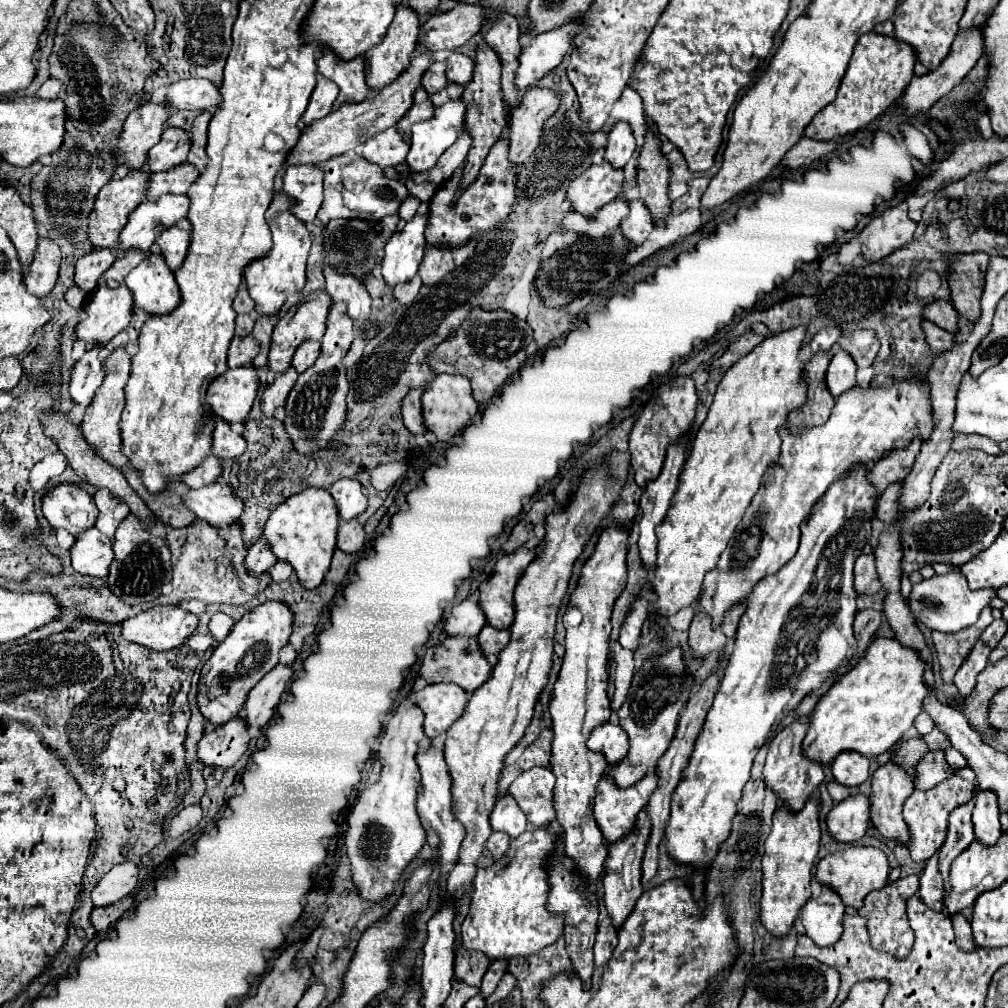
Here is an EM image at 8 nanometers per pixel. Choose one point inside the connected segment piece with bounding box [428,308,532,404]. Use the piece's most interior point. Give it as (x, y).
(489, 346)

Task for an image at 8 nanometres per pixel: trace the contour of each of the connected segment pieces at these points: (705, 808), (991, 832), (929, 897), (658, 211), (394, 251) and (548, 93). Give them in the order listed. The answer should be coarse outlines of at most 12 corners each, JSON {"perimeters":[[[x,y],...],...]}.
{"perimeters":[[[852,468],[746,598],[664,846],[708,868],[752,762],[856,652]],[[978,790],[974,834],[990,846],[1002,834],[994,792]],[[938,854],[920,876],[920,900],[936,912],[944,910],[944,886]],[[650,128],[638,150],[638,188],[650,214],[670,214],[668,160]],[[416,214],[384,246],[388,286],[408,282],[424,258],[428,216]],[[530,88],[508,122],[508,160],[528,162],[560,98]]]}

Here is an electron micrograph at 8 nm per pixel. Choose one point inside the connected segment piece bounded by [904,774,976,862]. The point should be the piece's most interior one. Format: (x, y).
(927, 813)

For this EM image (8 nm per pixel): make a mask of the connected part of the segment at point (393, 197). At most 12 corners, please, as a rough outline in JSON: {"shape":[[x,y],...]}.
{"shape":[[354,150],[320,164],[318,220],[384,218],[408,196]]}

